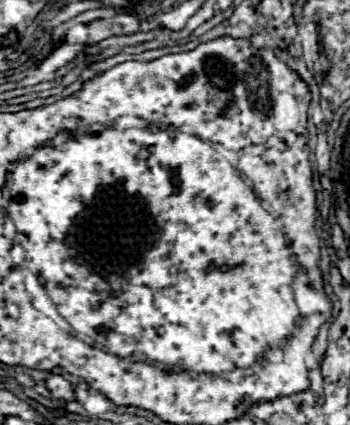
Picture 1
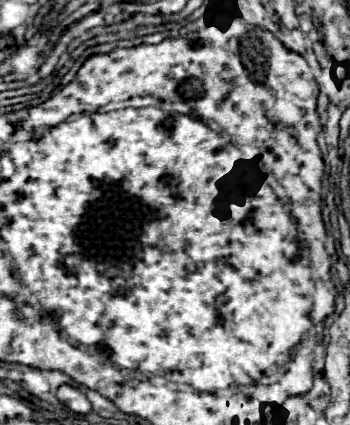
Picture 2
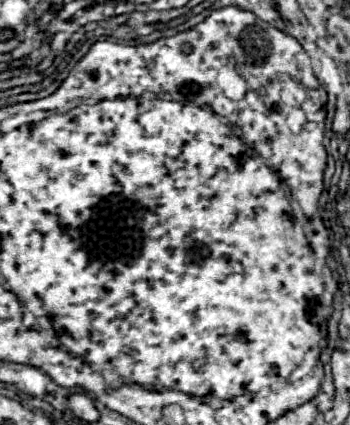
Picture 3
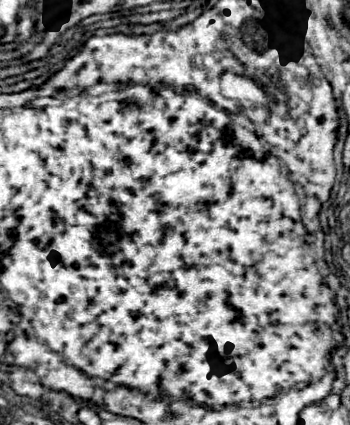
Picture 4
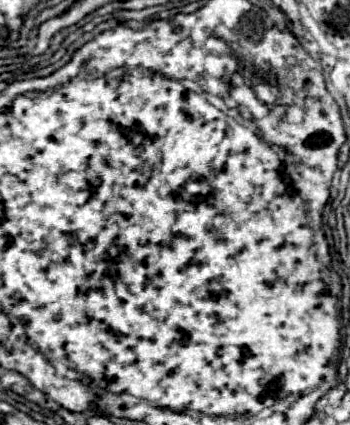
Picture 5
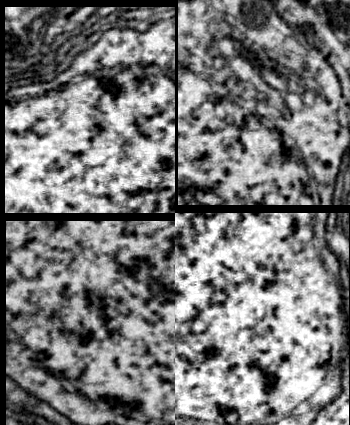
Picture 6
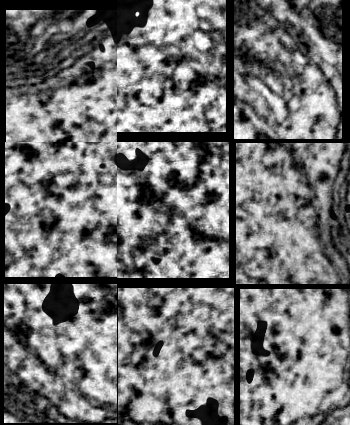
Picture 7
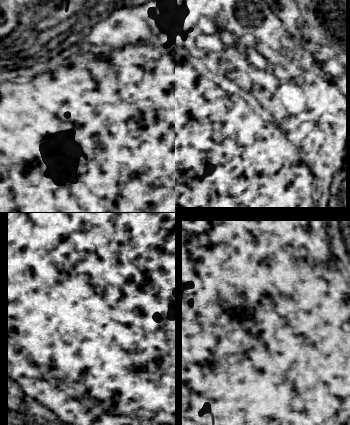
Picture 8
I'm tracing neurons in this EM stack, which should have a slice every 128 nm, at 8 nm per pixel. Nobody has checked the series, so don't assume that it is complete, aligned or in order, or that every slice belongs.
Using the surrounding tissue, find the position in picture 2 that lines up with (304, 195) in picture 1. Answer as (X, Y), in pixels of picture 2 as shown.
(310, 190)

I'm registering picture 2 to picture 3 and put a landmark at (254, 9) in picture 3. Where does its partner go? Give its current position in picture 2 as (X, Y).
(251, 7)

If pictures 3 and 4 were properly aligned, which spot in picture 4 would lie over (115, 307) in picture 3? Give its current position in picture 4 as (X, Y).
(113, 308)

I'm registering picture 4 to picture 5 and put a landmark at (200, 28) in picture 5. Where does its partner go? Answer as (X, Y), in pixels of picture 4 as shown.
(201, 29)

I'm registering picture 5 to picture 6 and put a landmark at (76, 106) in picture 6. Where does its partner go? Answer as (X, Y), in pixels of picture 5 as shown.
(71, 99)

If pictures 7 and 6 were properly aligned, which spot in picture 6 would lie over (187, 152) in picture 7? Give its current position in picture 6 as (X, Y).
(193, 151)

